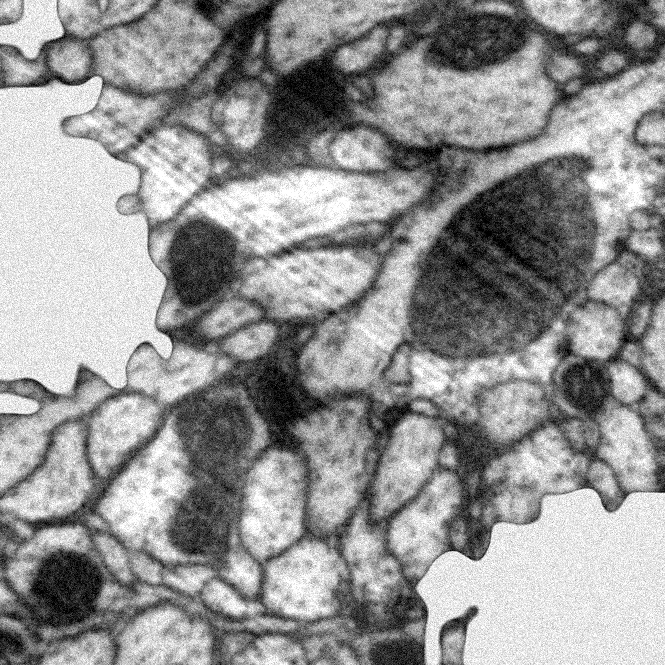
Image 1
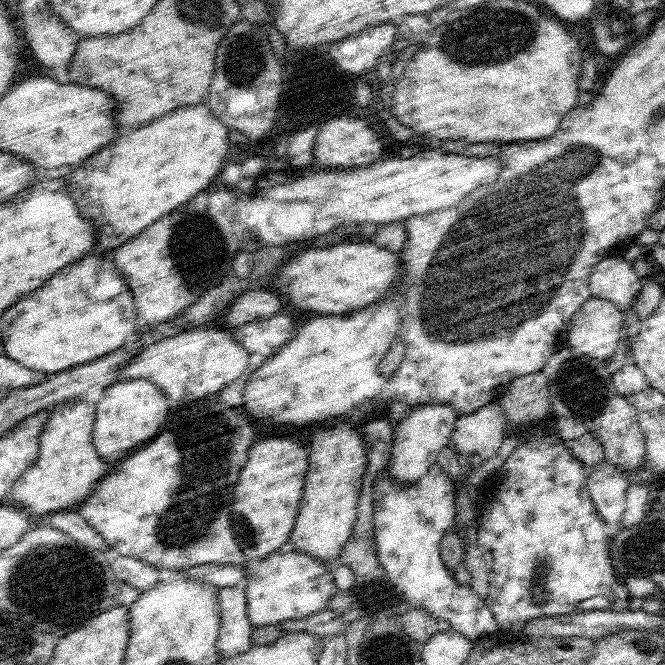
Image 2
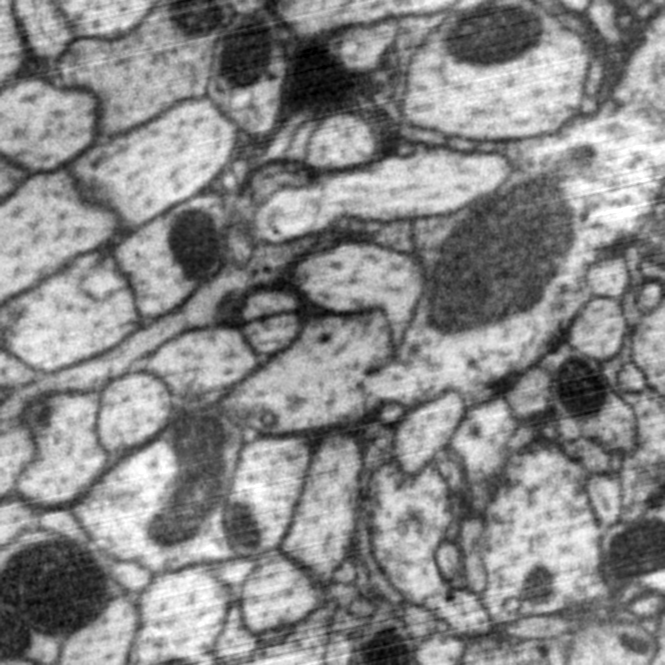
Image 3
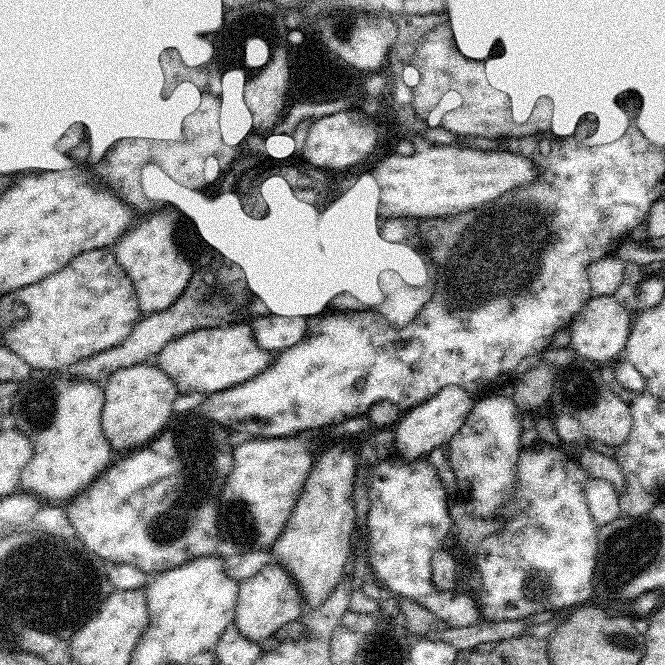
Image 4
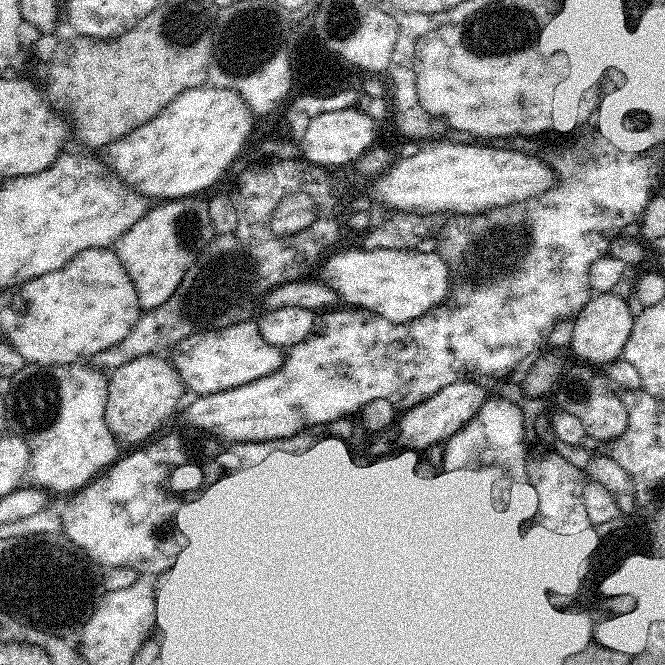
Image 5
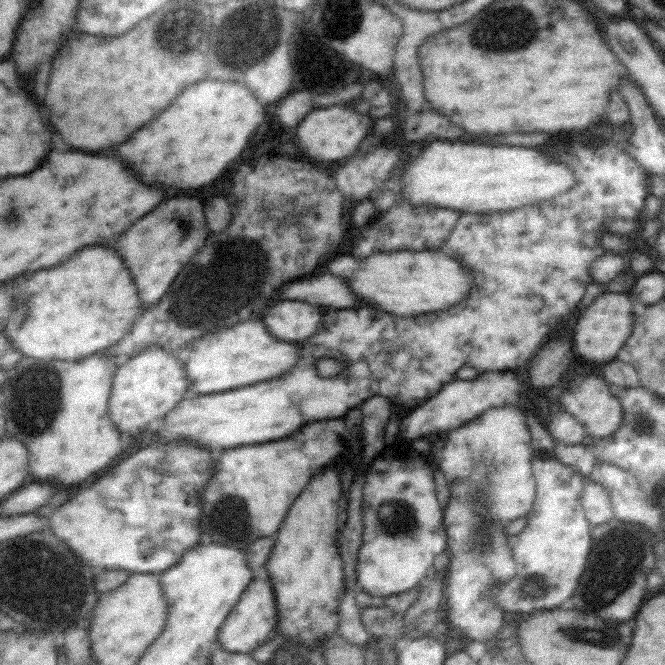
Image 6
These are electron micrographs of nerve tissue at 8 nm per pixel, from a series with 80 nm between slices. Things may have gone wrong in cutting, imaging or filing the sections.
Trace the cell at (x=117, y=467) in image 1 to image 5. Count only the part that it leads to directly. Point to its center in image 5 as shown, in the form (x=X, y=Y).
(x=141, y=392)

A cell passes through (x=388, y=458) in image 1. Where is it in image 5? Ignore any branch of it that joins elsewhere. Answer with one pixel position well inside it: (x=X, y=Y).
(x=437, y=418)

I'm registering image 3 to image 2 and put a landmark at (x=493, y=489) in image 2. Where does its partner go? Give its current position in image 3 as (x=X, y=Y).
(x=493, y=489)

